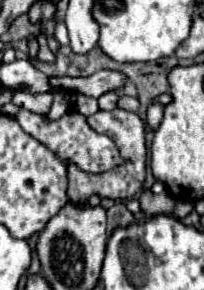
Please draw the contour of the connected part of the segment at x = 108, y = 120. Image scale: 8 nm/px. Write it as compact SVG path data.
M112 109L112 111L98 111L94 115L90 115L88 125L94 131L112 137L112 141L116 143L124 163L116 165L114 169L110 169L106 173L98 173L98 175L86 173L86 171L78 169L74 163L68 163L66 165L66 171L68 171L68 197L74 203L84 203L86 199L90 199L90 195L100 195L100 197L108 197L108 199L132 199L142 189L144 175L146 175L146 143L144 143L146 129L144 129L144 121L132 111Z

